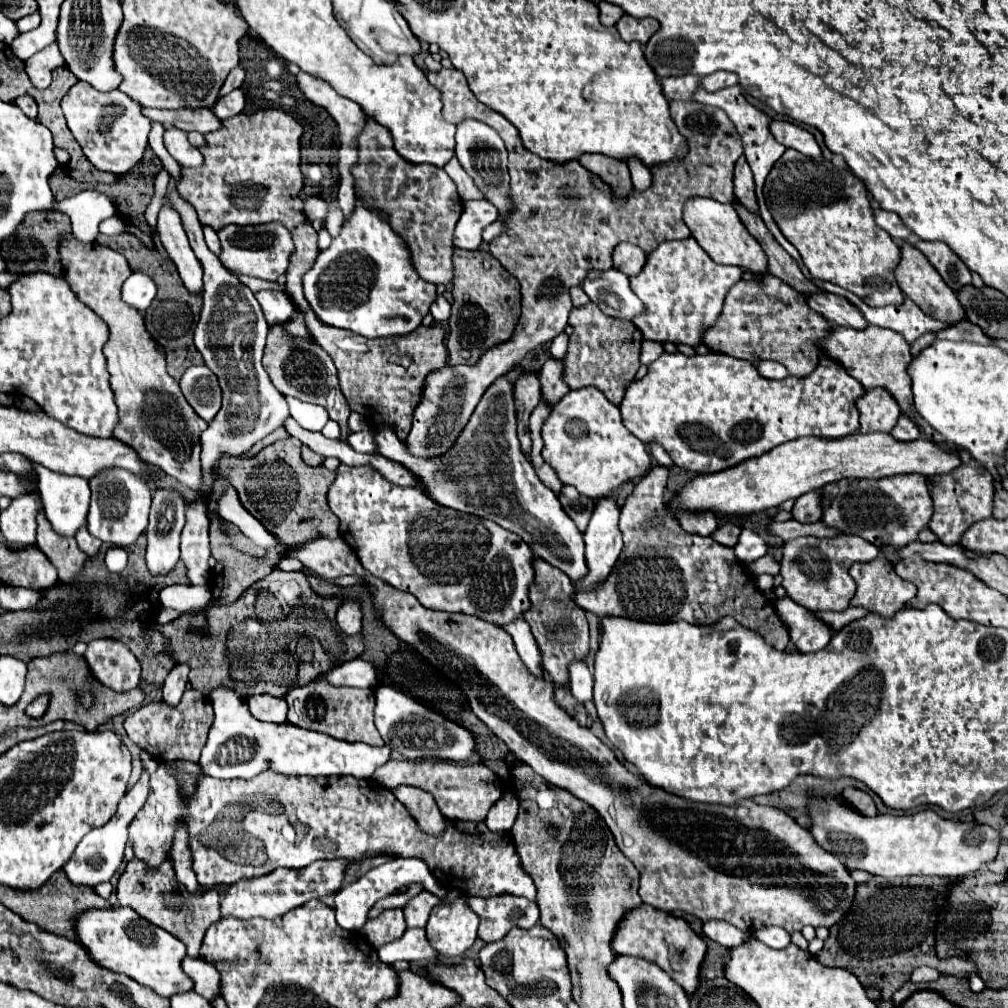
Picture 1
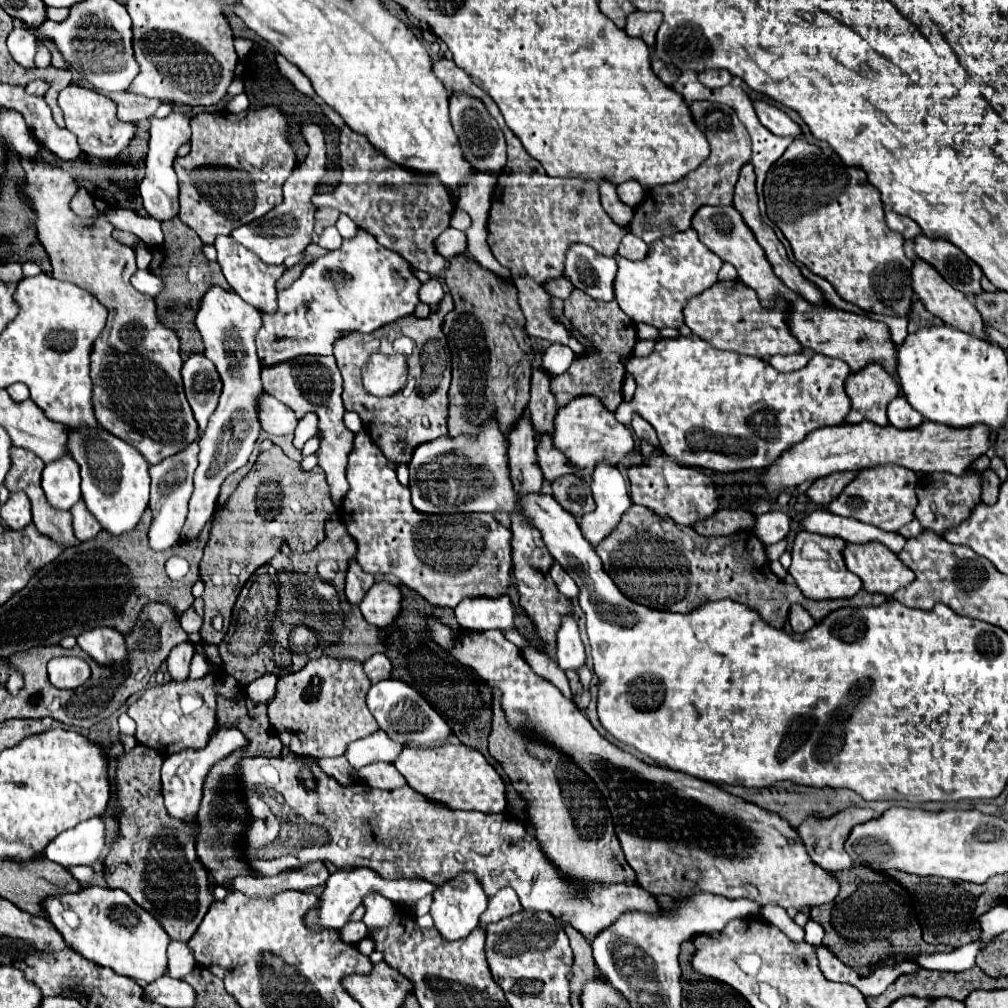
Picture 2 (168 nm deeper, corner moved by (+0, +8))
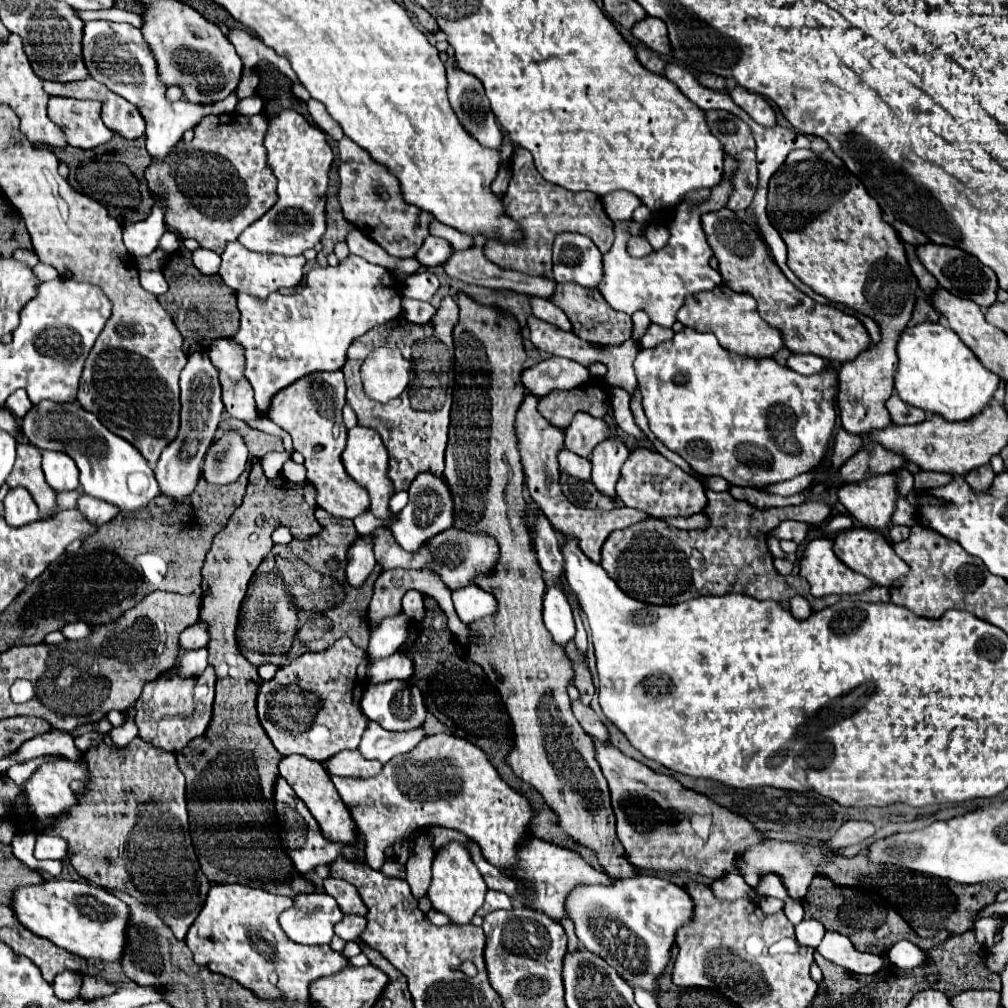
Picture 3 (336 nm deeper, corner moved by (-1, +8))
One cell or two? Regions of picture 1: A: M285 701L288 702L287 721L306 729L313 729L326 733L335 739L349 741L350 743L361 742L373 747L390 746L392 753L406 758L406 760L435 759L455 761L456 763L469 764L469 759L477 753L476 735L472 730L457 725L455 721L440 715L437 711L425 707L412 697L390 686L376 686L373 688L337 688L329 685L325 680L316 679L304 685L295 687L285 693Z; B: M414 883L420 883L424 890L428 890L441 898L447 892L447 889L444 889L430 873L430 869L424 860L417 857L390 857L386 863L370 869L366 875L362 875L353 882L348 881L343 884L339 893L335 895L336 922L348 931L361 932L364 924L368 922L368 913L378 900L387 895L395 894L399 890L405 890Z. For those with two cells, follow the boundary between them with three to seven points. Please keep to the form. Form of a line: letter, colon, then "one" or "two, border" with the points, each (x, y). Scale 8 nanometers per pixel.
A: two, border (375, 689), (374, 723), (385, 744)
B: one

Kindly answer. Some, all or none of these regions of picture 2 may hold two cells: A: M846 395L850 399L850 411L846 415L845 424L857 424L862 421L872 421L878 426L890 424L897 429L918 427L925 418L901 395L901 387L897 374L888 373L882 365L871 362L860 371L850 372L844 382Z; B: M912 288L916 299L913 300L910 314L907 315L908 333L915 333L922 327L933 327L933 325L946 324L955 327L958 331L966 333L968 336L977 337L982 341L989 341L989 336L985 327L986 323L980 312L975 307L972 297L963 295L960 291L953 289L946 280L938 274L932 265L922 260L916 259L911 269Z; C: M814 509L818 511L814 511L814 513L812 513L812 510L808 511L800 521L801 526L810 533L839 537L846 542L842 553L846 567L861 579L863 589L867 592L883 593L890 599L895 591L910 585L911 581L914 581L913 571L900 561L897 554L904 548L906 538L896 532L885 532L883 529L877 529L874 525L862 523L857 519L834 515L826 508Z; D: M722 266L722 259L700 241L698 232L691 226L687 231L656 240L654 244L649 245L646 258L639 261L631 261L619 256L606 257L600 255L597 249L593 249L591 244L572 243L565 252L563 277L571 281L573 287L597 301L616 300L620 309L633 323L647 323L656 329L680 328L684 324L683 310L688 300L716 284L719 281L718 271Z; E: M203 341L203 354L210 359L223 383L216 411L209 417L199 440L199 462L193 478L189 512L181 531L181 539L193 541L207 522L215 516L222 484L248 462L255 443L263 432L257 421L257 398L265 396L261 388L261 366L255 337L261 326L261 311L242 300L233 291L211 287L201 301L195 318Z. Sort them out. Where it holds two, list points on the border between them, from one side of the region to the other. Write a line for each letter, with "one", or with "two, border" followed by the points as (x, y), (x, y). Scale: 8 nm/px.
A: two, border (900, 395), (897, 395), (886, 406), (889, 423)
B: two, border (916, 299), (929, 312), (943, 323)
C: two, border (846, 542), (856, 543), (876, 540), (896, 553)
D: two, border (615, 257), (617, 269), (612, 281), (615, 299)
E: one

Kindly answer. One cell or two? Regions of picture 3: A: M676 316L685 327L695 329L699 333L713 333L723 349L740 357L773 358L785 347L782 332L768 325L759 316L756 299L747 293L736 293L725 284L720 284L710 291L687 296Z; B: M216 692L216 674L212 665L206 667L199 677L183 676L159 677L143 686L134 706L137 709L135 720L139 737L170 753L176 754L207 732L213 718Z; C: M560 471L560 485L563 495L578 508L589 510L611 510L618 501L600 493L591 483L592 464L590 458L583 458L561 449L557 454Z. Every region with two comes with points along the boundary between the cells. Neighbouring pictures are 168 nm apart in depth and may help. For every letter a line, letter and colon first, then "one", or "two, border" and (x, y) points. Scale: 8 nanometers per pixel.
A: one
B: one
C: two, border (560, 474), (569, 474), (581, 480), (589, 480)

